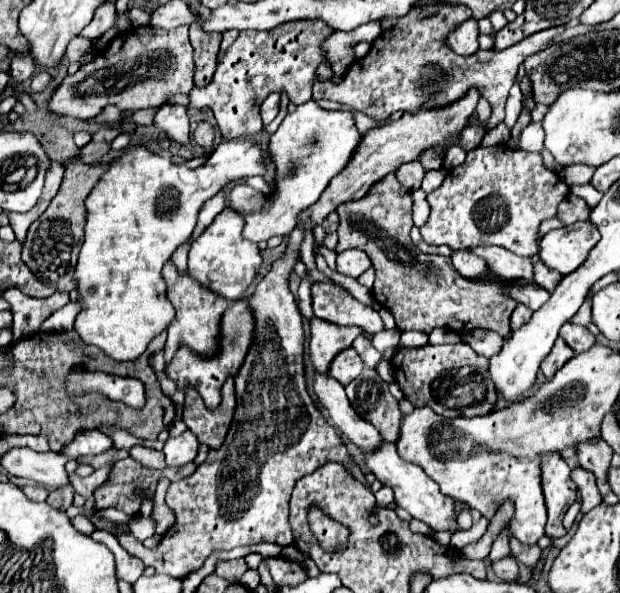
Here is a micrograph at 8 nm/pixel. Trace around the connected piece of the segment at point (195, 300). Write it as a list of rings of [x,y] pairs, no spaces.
[[[168,260],[164,264],[164,280],[166,280],[166,298],[170,300],[170,304],[176,310],[176,316],[168,328],[168,342],[166,342],[166,350],[164,350],[164,358],[166,362],[172,360],[174,352],[180,348],[180,344],[184,342],[188,348],[196,350],[202,356],[210,356],[216,350],[218,344],[218,330],[220,330],[220,318],[228,306],[228,300],[222,300],[222,296],[214,296],[214,292],[210,292],[208,288],[202,288],[198,284],[198,280],[190,280],[188,272],[180,274],[178,268]]]

